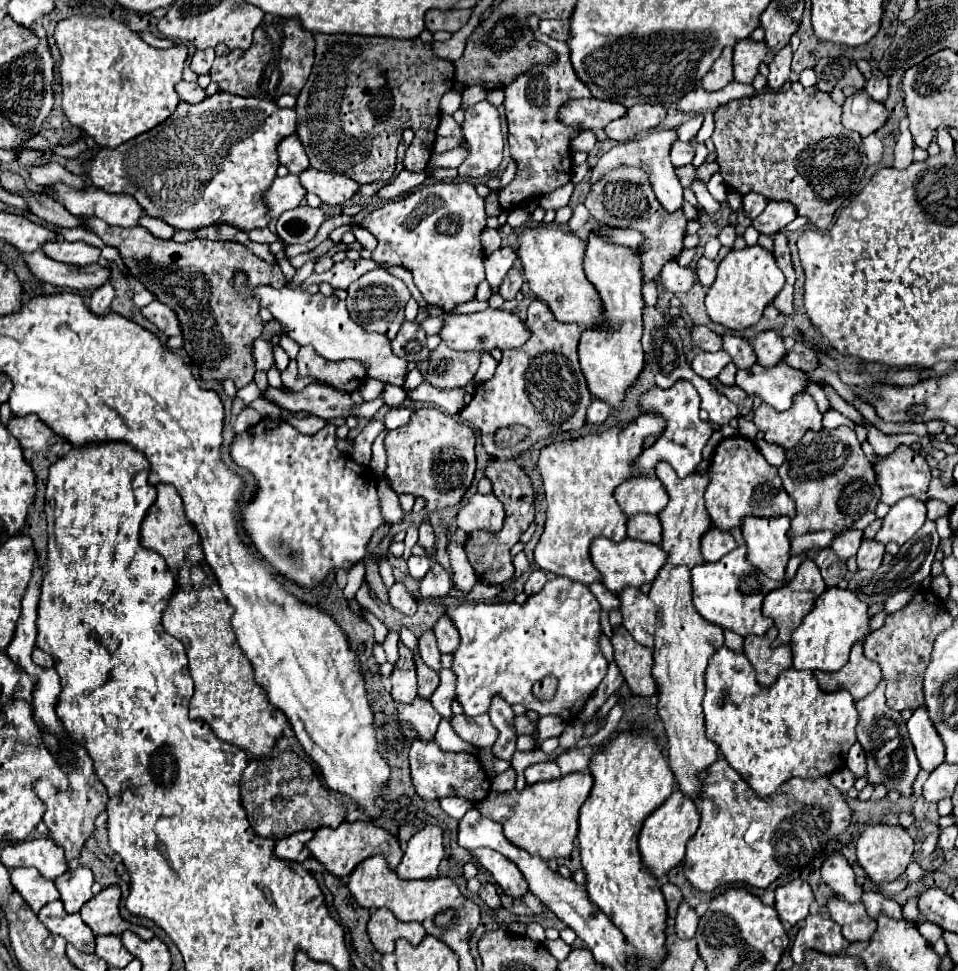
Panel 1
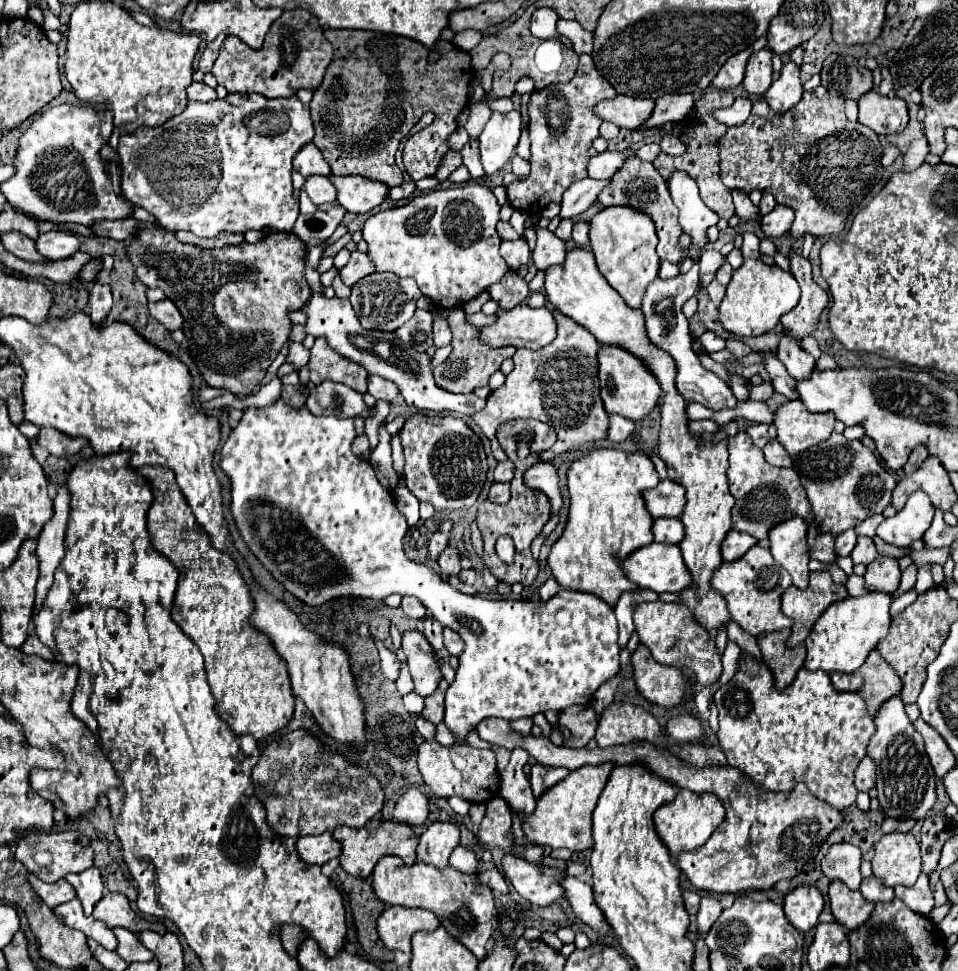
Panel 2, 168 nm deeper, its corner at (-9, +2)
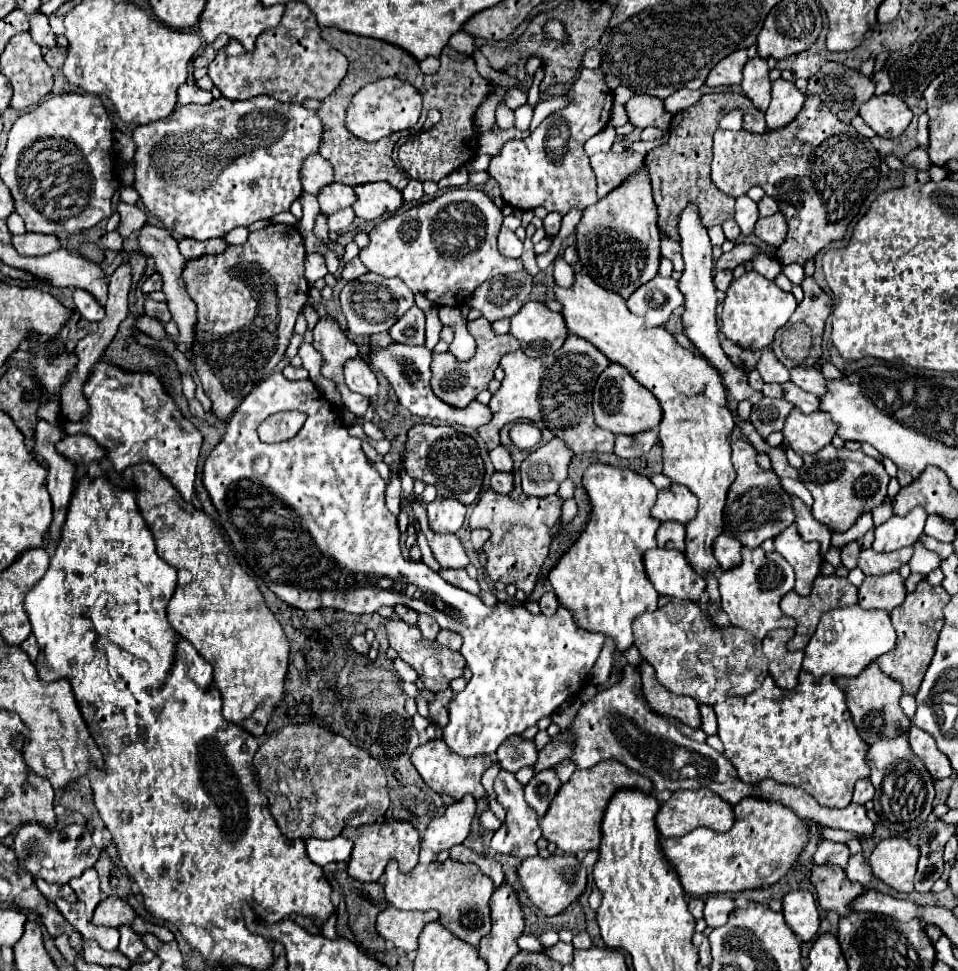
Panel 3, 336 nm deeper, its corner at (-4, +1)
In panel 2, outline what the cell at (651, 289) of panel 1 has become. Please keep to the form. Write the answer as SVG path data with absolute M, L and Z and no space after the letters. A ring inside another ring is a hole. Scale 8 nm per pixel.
M663 260L663 262L661 262L661 270L659 270L659 278L661 278L661 280L675 278L677 274L679 274L679 266L677 266L677 264L667 262L667 260Z

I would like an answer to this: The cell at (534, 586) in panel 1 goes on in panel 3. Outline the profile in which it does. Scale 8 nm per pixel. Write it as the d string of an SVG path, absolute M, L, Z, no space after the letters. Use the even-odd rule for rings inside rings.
M550 591L550 593L546 593L542 599L540 599L540 609L542 609L542 613L544 615L554 615L556 613L556 609L558 609L558 599L556 599L556 595Z

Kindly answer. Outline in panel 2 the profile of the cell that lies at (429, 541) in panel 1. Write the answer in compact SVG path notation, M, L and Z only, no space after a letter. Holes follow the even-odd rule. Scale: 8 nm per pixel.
M413 414L407 418L399 436L403 444L403 454L405 454L405 486L421 502L431 502L437 512L443 512L443 510L455 510L457 506L467 506L467 502L475 502L479 498L479 492L485 484L487 458L479 436L461 418Z

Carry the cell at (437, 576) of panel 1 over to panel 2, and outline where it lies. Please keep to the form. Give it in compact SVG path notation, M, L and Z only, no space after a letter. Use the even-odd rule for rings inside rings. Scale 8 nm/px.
M447 546L447 548L443 550L443 554L439 556L437 564L439 564L439 568L441 568L441 572L443 572L445 576L457 576L457 574L461 572L461 566L459 566L459 552L457 552L457 548Z

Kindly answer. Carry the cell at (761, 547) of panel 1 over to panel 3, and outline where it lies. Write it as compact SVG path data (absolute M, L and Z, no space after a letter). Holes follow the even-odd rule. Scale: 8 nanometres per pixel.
M790 525L784 533L774 539L776 551L794 567L796 571L796 587L798 595L810 595L814 579L820 575L822 555L820 543L804 541L796 531L796 525Z

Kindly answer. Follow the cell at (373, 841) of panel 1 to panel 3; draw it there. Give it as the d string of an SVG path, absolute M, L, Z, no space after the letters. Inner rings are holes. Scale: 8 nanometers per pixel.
M392 821L390 827L392 827L390 835L380 835L380 829L382 829L380 823L364 825L364 827L348 827L342 831L342 835L352 839L352 843L354 843L350 863L348 863L348 875L350 877L360 879L360 881L378 881L384 875L386 863L390 859L398 861L402 873L410 873L418 865L420 835L414 829L414 825L410 821Z

